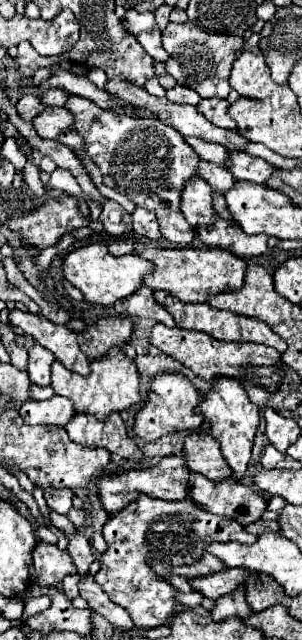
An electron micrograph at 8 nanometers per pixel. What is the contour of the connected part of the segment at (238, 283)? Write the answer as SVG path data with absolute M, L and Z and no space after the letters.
M132 239L116 241L108 247L112 255L140 255L156 265L154 275L146 277L146 285L154 291L166 291L180 299L182 303L208 303L218 293L238 291L246 279L246 261L238 259L236 255L228 255L226 251L218 249L160 249L160 247L146 247L138 245Z

